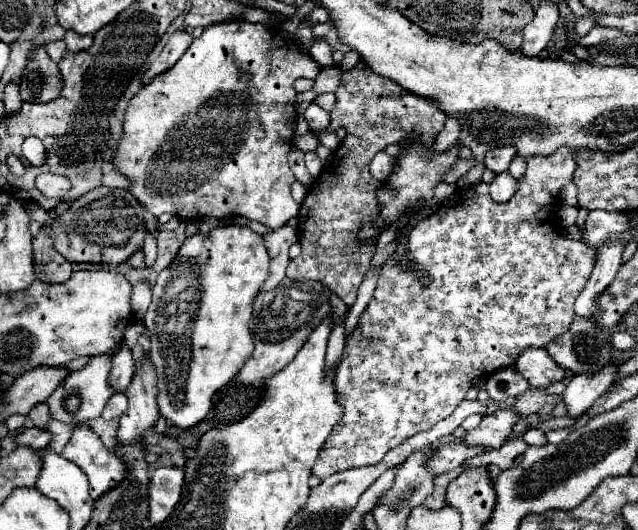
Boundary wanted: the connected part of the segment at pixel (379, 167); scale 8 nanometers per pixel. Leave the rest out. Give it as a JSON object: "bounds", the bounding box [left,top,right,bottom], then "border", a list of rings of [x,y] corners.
{"bounds":[370,152,392,180],"border":[[[378,152],[374,156],[374,160],[370,162],[370,174],[376,178],[376,180],[386,180],[390,170],[392,170],[392,156],[388,156],[386,152]]]}

